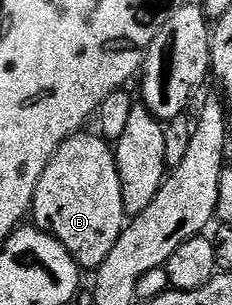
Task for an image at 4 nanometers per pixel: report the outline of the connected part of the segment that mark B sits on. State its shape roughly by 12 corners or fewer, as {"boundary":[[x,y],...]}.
{"boundary":[[72,134],[31,218],[82,271],[127,225],[114,147]]}

